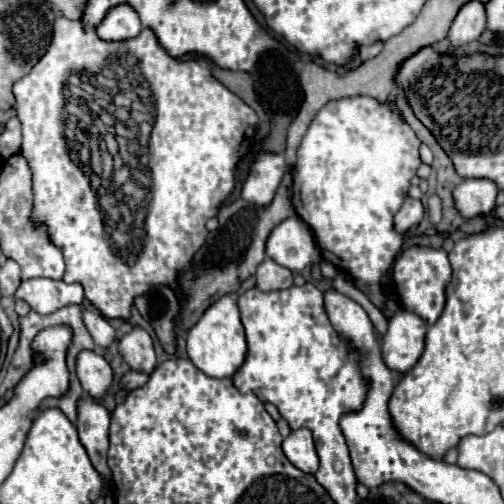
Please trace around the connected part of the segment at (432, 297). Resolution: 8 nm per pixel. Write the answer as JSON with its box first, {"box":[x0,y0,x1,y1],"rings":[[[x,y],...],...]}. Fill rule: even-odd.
{"box":[392,246,452,324],"rings":[[[410,246],[394,262],[392,276],[394,276],[396,290],[402,298],[404,308],[418,314],[420,318],[424,318],[424,322],[434,324],[444,310],[446,284],[452,278],[452,268],[450,268],[446,250],[444,248],[428,248],[428,246]]]}

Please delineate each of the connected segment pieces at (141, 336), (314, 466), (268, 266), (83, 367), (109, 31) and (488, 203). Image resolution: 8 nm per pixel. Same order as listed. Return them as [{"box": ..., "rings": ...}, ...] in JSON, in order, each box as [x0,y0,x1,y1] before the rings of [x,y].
[{"box":[118,326,156,374],"rings":[[[136,326],[132,328],[132,332],[124,334],[118,340],[118,350],[120,356],[132,366],[132,370],[136,372],[146,372],[150,374],[156,366],[156,354],[154,354],[154,342],[150,338],[150,334]]]},{"box":[282,428,318,474],"rings":[[[308,428],[292,430],[282,442],[282,450],[284,450],[286,458],[296,468],[300,468],[302,472],[314,474],[318,470],[318,454],[316,454],[316,448],[314,448],[312,432]]]},{"box":[256,258,292,292],"rings":[[[266,258],[258,270],[256,270],[256,286],[262,292],[272,292],[272,290],[282,290],[292,286],[292,272],[274,260]]]},{"box":[76,350,112,398],"rings":[[[82,350],[76,358],[76,376],[92,398],[102,398],[112,384],[112,370],[110,364],[104,360],[100,352]]]},{"box":[96,4,142,42],"rings":[[[122,4],[106,14],[104,22],[98,26],[96,32],[106,42],[122,42],[136,38],[142,32],[142,24],[138,14],[128,4]]]},{"box":[454,178,498,218],"rings":[[[468,178],[454,190],[456,208],[464,218],[484,216],[496,206],[498,188],[486,178]]]}]

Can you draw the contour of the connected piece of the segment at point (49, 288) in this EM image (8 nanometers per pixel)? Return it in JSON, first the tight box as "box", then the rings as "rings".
{"box":[14,278,84,314],"rings":[[[32,278],[32,280],[22,280],[14,298],[26,300],[30,308],[38,314],[52,314],[58,308],[70,306],[70,304],[82,304],[84,290],[82,290],[82,284],[78,282],[66,284],[64,280]]]}

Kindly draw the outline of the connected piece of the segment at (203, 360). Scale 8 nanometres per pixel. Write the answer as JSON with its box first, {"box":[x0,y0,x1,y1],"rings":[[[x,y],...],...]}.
{"box":[188,296,246,378],"rings":[[[222,296],[188,332],[188,358],[212,378],[230,378],[246,360],[246,338],[234,296]]]}

